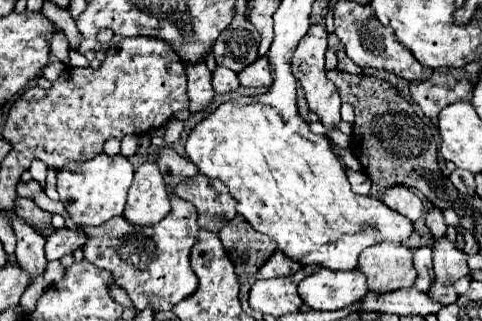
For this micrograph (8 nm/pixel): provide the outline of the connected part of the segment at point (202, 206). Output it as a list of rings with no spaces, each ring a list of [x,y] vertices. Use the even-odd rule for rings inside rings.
[[[196,173],[194,177],[182,181],[178,187],[166,187],[166,191],[178,195],[184,201],[190,201],[196,207],[198,225],[202,229],[218,233],[226,225],[226,219],[220,219],[216,215],[218,189],[214,189],[210,177],[206,177],[202,173]]]

